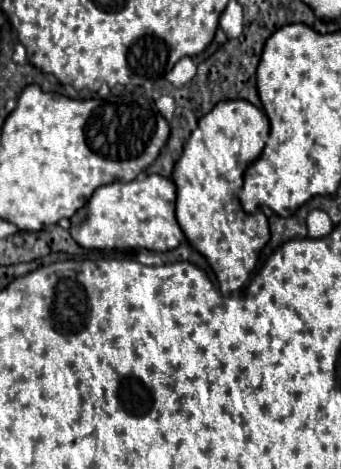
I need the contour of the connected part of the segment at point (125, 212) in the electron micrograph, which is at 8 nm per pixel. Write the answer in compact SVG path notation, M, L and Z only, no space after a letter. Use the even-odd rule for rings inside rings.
M146 175L130 183L98 187L82 209L70 217L74 241L86 249L150 249L156 253L180 245L184 233L174 215L176 187L162 175Z

